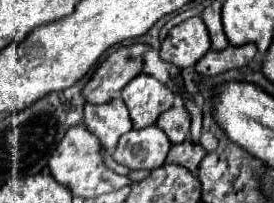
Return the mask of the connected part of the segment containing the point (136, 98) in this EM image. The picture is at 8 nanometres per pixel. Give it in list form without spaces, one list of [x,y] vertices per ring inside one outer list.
[[[139,73],[131,83],[127,83],[121,91],[121,99],[125,101],[133,129],[137,131],[155,125],[159,115],[175,103],[175,95],[147,73]]]

